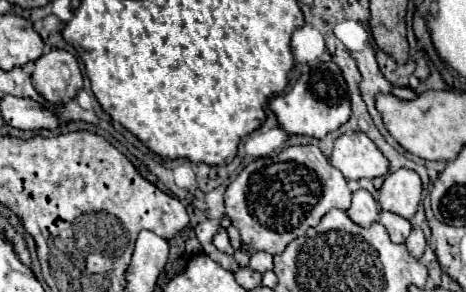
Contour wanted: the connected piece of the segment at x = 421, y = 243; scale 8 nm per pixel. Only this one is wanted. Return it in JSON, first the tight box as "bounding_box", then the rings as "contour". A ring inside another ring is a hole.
{"bounding_box":[406,229,426,259],"contour":[[[412,229],[410,237],[406,239],[406,249],[408,249],[410,255],[414,255],[416,259],[422,257],[422,253],[424,253],[424,249],[426,249],[426,239],[424,239],[424,235],[422,235],[420,229]]]}

